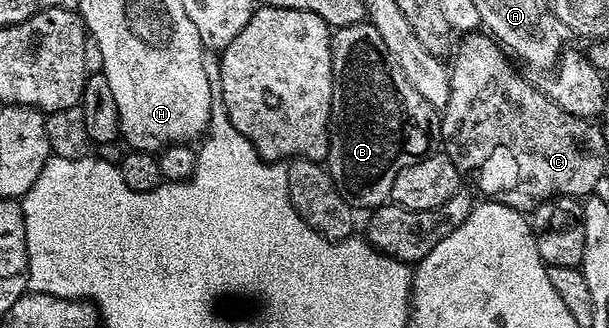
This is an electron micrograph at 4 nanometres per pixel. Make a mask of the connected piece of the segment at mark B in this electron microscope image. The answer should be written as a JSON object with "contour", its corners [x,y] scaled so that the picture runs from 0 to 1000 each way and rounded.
{"contour":[[[596,70],[591,76],[567,76],[557,88],[548,88],[542,119],[542,183],[545,186],[545,229],[542,232],[545,250],[542,457],[535,476],[534,500],[539,506],[542,540],[552,558],[562,604],[578,631],[608,643],[640,613],[644,555],[649,552],[650,534],[657,534],[657,521],[663,521],[663,509],[683,497],[691,479],[706,476],[708,466],[721,451],[726,427],[726,360],[721,335],[713,332],[709,314],[703,314],[703,302],[696,302],[696,290],[690,290],[690,277],[683,277],[683,265],[677,265],[677,253],[670,253],[670,229],[663,229],[663,216],[657,216],[657,192],[650,192],[650,177],[644,171],[644,155],[637,155],[637,143],[631,134],[631,119],[624,119],[624,95],[617,95],[614,76]]]}

